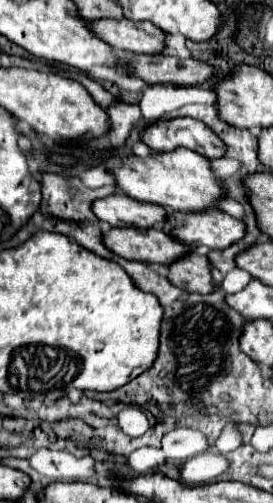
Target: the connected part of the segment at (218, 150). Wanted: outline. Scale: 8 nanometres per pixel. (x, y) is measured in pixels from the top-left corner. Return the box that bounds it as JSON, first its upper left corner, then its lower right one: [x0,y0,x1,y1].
[140,117,226,159]

